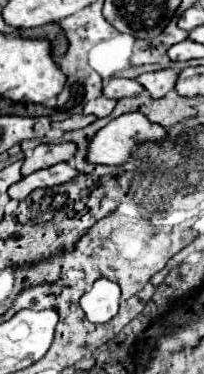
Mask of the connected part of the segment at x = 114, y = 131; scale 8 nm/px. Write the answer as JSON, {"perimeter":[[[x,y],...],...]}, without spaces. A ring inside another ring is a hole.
{"perimeter":[[[125,113],[97,131],[89,145],[87,159],[101,165],[123,165],[133,147],[141,143],[161,143],[167,139],[167,129],[149,121],[143,113]]]}

